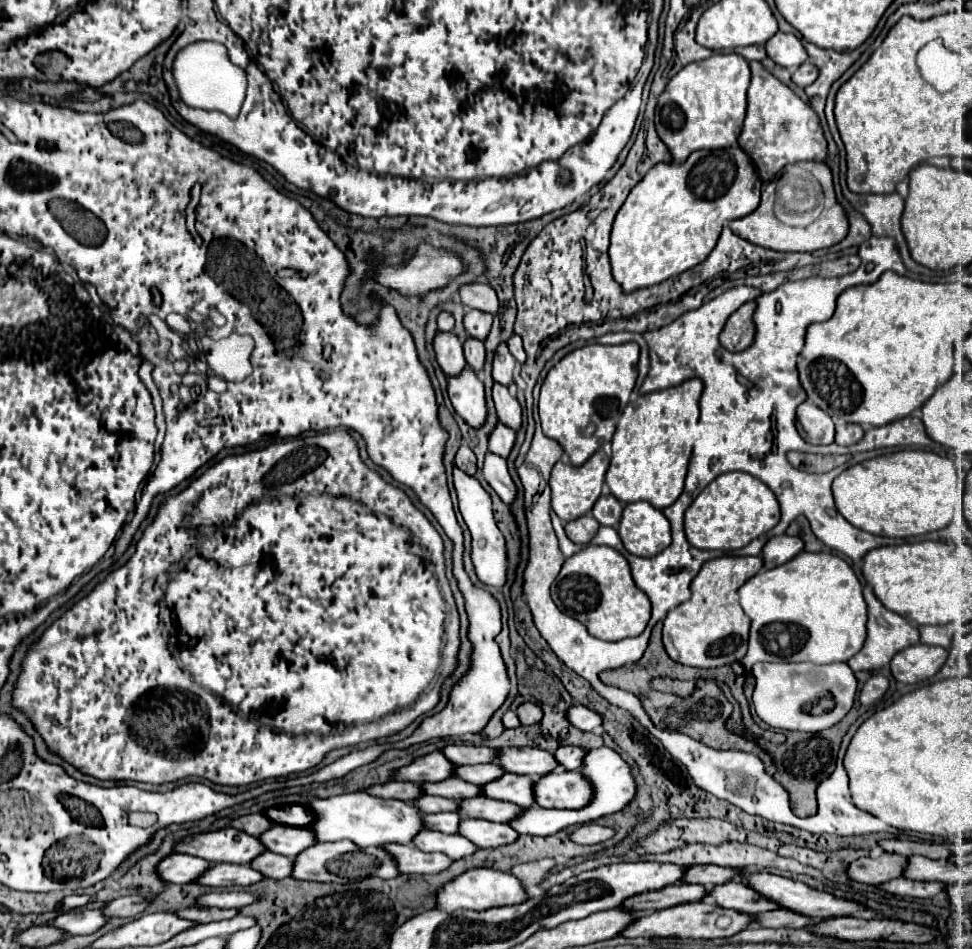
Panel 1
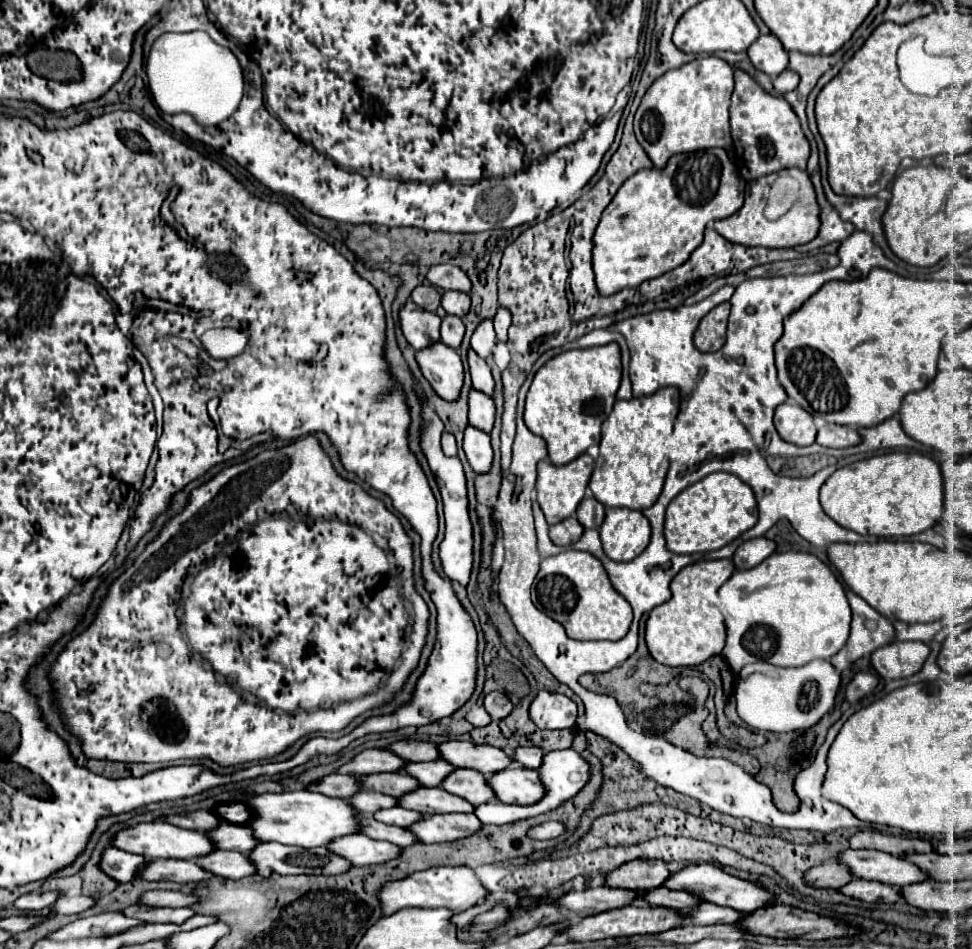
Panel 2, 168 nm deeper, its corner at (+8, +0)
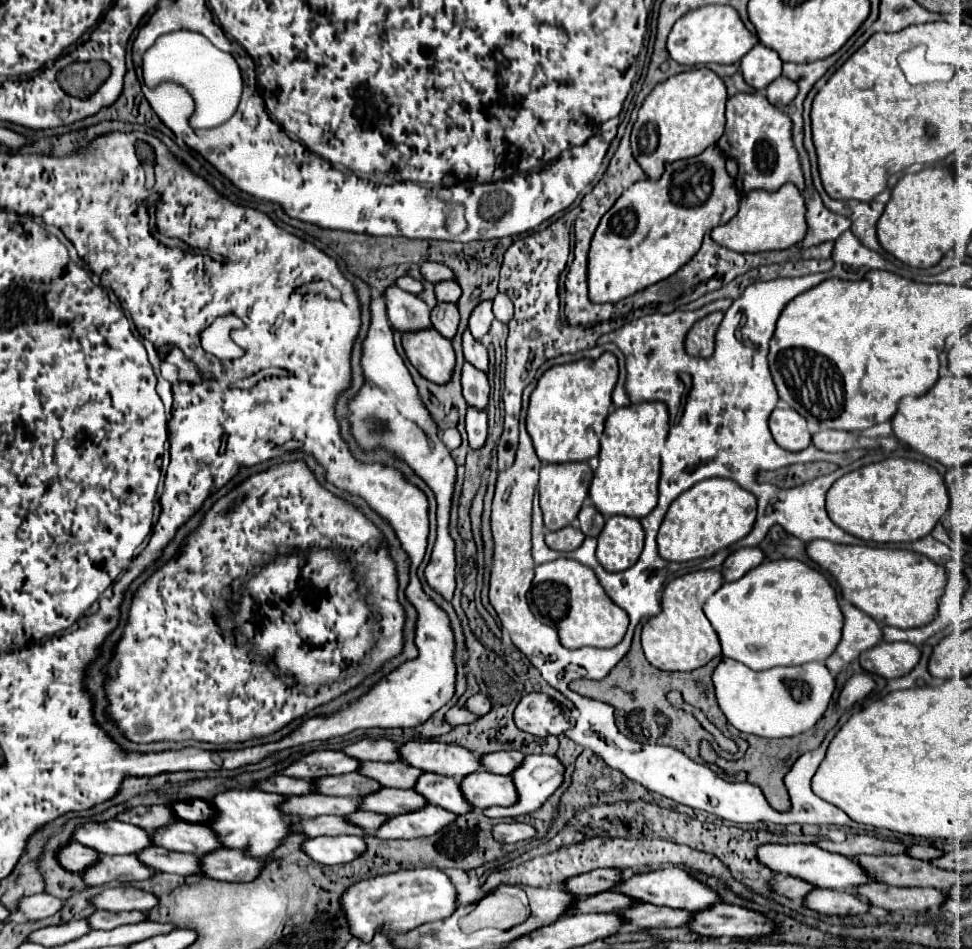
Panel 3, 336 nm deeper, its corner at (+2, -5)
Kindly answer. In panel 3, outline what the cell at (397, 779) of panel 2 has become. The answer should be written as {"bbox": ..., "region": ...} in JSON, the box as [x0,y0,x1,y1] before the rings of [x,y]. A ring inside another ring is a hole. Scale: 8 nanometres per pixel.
{"bbox":[311,773,381,797],"region":[[[357,773],[351,775],[327,775],[323,779],[311,781],[317,789],[317,793],[323,795],[347,795],[347,797],[359,797],[371,791],[381,789],[379,783],[373,783],[373,779],[365,779]]]}

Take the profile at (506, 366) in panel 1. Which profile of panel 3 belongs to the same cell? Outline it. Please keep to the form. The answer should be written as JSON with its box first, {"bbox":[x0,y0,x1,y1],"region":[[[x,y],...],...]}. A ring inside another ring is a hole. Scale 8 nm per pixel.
{"bbox":[469,301,493,341],"region":[[[483,301],[475,307],[475,311],[469,317],[469,329],[475,339],[481,341],[481,337],[489,331],[493,321],[493,311],[491,311],[491,301]]]}

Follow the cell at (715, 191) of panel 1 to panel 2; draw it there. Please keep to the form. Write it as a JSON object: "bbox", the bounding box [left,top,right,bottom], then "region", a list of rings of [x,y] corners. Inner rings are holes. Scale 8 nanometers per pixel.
{"bbox":[593,148,743,296],"region":[[[723,148],[677,154],[663,170],[649,168],[633,174],[603,210],[593,236],[597,290],[611,296],[681,266],[703,242],[705,226],[711,220],[731,216],[743,206],[741,182]]]}

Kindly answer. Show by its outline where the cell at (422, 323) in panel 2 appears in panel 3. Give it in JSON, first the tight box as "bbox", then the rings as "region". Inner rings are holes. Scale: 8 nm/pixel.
{"bbox":[385,285,431,331],"region":[[[389,285],[385,289],[385,303],[387,303],[389,323],[397,331],[415,331],[431,327],[429,319],[431,309],[417,295],[411,295],[399,289],[397,285]]]}

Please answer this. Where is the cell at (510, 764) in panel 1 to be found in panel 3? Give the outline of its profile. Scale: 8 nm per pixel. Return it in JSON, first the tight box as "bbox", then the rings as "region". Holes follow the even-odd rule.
{"bbox":[399,741,481,779],"region":[[[407,741],[399,745],[399,759],[421,771],[431,771],[453,779],[463,779],[481,767],[479,757],[471,751],[463,751],[459,745],[435,741]]]}

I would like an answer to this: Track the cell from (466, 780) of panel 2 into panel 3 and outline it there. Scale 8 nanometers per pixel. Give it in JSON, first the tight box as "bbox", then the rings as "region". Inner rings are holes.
{"bbox":[413,773,471,815],"region":[[[423,773],[423,775],[419,775],[413,789],[415,789],[415,793],[423,795],[427,799],[427,803],[431,803],[435,807],[443,807],[457,815],[471,811],[471,805],[461,795],[457,779],[447,779],[443,775],[435,775],[435,773]]]}

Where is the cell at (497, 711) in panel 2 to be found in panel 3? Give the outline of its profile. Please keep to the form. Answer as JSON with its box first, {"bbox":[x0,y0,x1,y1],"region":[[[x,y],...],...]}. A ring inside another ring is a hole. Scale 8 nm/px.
{"bbox":[465,693,491,715],"region":[[[481,693],[469,697],[465,705],[467,705],[467,709],[469,709],[473,715],[485,715],[487,711],[491,711],[491,703],[489,703],[489,699],[487,699],[485,695],[481,695]]]}

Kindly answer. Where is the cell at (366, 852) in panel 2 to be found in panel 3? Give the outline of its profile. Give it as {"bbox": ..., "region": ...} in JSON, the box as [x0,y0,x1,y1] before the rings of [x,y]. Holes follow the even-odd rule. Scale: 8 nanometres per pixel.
{"bbox":[301,835,365,865],"region":[[[335,835],[335,837],[313,837],[301,843],[301,851],[317,863],[337,865],[349,863],[365,851],[365,841],[355,835]]]}

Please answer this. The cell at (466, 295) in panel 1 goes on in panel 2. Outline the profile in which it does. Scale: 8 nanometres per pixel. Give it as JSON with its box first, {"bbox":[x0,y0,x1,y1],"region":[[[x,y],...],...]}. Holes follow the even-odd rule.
{"bbox":[427,264,471,294],"region":[[[439,264],[439,266],[431,266],[427,272],[427,280],[443,290],[461,290],[465,294],[469,294],[471,290],[471,282],[469,276],[457,268],[457,266],[449,266],[449,264]]]}

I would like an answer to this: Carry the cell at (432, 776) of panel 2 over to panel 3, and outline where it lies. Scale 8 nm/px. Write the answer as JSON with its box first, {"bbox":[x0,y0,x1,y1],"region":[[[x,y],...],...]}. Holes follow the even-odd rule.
{"bbox":[355,761,421,789],"region":[[[363,761],[363,767],[359,767],[359,771],[355,771],[355,773],[375,779],[383,787],[399,787],[399,789],[413,789],[415,781],[421,775],[419,769],[415,769],[403,761],[391,761],[391,763]]]}

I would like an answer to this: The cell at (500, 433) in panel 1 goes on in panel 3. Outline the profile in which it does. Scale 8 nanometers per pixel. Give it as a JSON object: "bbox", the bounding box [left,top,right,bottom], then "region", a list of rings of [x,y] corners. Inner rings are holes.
{"bbox":[461,363,489,407],"region":[[[463,363],[461,369],[461,387],[463,387],[463,397],[469,405],[473,407],[487,407],[489,399],[489,381],[483,371],[477,367],[471,367],[471,363]]]}

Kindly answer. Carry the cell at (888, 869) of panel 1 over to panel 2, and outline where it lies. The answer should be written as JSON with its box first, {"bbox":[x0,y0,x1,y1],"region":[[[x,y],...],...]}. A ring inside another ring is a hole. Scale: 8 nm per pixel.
{"bbox":[805,860,853,888],"region":[[[825,860],[823,864],[811,868],[805,878],[813,886],[841,888],[847,882],[853,880],[853,874],[849,874],[849,870],[845,870],[845,866],[841,866],[841,862],[837,862],[837,860]]]}

